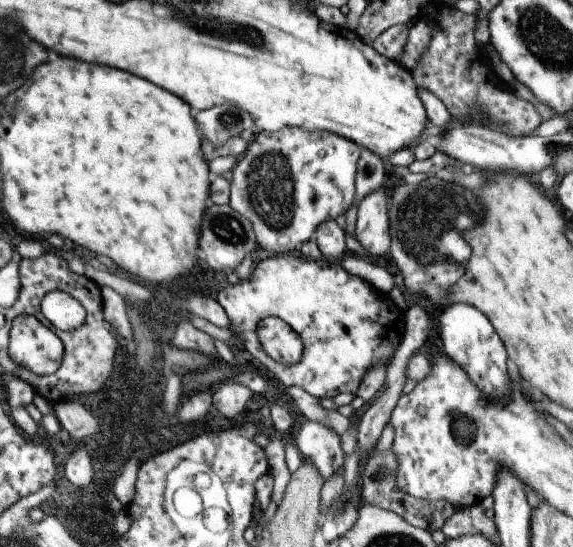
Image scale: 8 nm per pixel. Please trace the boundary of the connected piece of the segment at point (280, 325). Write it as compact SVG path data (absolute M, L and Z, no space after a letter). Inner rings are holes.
M269 317L259 324L257 338L263 350L281 364L298 364L304 358L305 347L297 334L279 317Z

